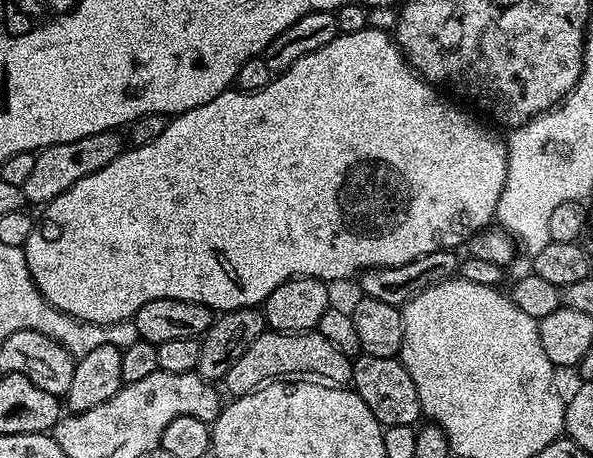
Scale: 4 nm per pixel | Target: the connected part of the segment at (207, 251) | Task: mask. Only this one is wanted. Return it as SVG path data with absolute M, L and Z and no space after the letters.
M366 28L362 31L354 31L353 33L340 33L330 43L326 43L326 47L322 47L318 51L310 51L310 55L302 55L302 59L298 59L298 63L294 63L290 68L284 70L283 73L273 76L272 82L266 87L262 87L262 91L241 93L239 89L232 87L229 88L227 93L218 95L210 103L202 103L190 111L175 114L169 120L166 131L162 131L162 135L158 135L158 139L154 139L154 143L125 148L124 152L118 155L118 159L114 159L114 163L106 163L106 167L102 167L102 171L94 171L94 175L86 175L86 179L78 179L78 183L74 183L74 187L70 187L70 191L62 191L62 195L58 195L58 199L49 201L42 209L44 218L38 221L38 223L33 224L30 231L30 239L22 246L24 258L30 267L30 275L36 280L40 294L58 311L62 311L66 315L76 318L78 321L94 323L95 325L113 325L119 321L133 320L137 311L142 307L146 307L146 303L150 303L154 299L189 301L190 303L204 305L207 309L213 311L250 309L263 306L264 301L270 295L270 291L274 291L274 287L282 287L282 283L286 283L295 277L313 277L325 283L333 283L332 281L344 281L347 277L353 276L352 278L355 278L366 269L398 267L402 263L410 263L414 259L418 259L422 255L433 253L434 251L442 251L443 249L459 250L458 247L464 240L465 244L469 239L475 237L480 230L493 224L496 208L498 207L498 199L502 195L502 187L506 183L508 146L501 138L499 141L486 126L479 125L470 114L463 113L458 106L451 105L447 99L449 100L437 86L425 81L408 64L408 60L404 58L404 52L396 44L391 32L383 29Z

